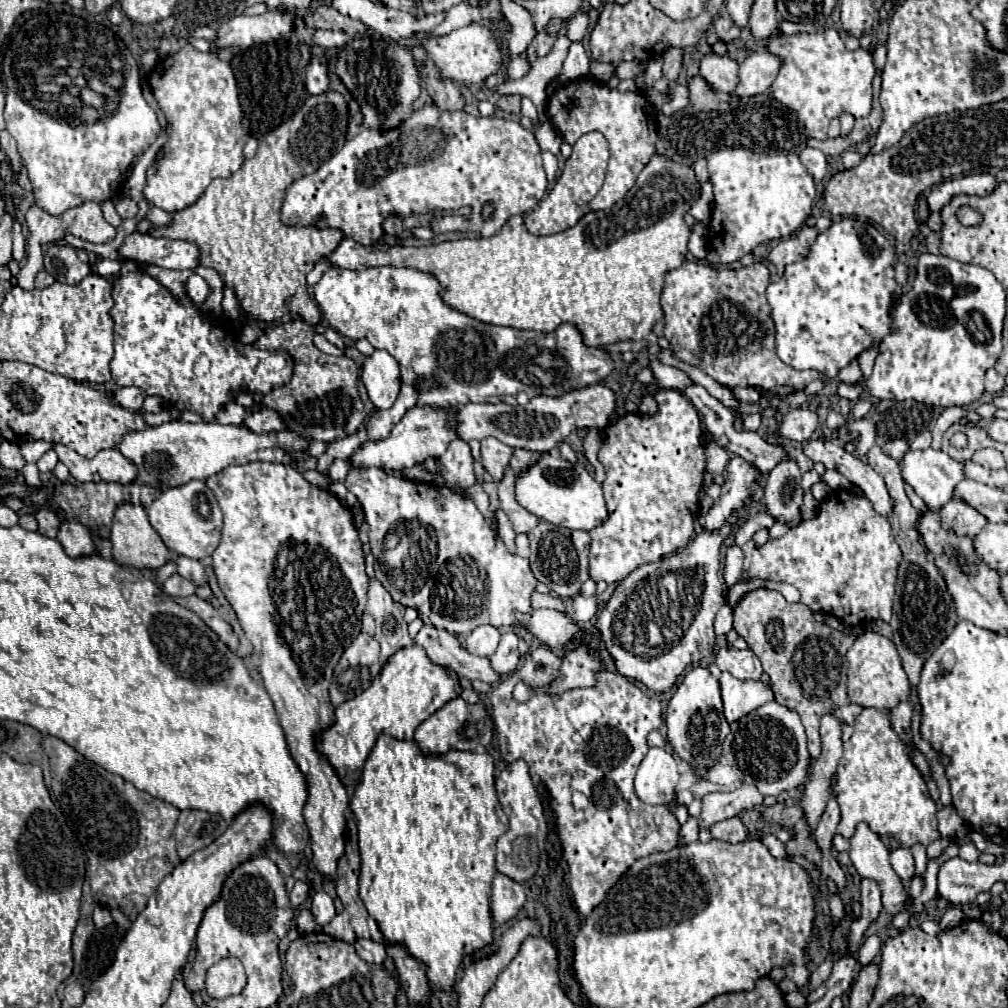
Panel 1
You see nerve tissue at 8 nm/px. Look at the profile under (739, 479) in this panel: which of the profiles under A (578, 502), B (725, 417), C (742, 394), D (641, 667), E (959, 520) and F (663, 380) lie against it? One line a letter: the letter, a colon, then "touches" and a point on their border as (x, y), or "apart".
A: apart
B: touches (743, 458)
C: apart
D: touches (725, 519)
E: apart
F: apart

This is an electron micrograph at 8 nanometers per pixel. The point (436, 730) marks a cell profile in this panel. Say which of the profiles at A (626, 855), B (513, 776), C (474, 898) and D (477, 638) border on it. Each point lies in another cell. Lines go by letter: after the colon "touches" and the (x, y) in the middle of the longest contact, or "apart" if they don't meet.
A: touches (492, 721)
B: apart
C: touches (446, 752)
D: apart

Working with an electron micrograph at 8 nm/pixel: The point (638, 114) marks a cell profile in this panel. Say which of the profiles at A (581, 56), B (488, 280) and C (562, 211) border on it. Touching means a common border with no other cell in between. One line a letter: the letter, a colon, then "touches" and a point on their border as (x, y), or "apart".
A: touches (574, 80)
B: touches (628, 190)
C: touches (606, 164)

